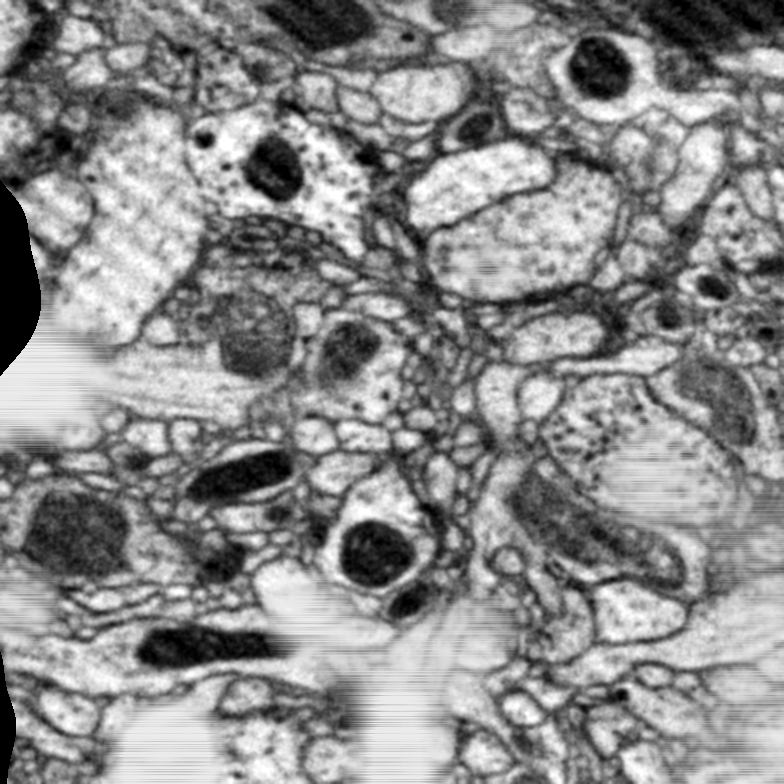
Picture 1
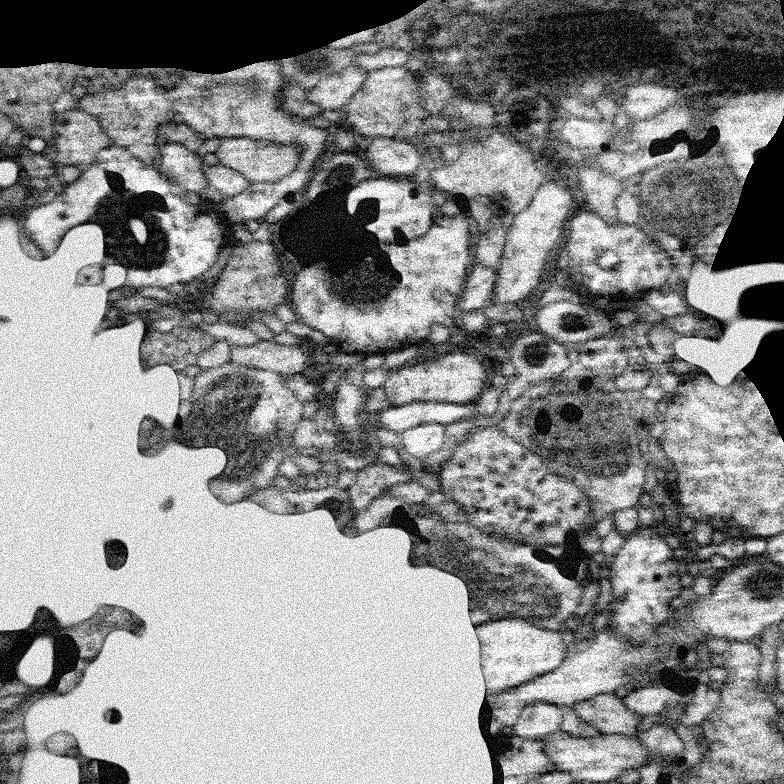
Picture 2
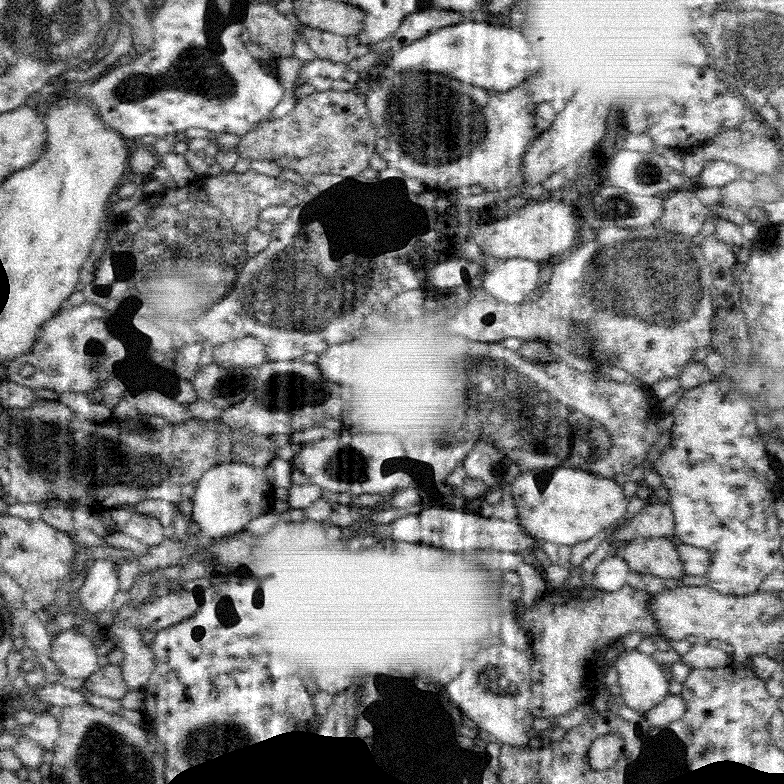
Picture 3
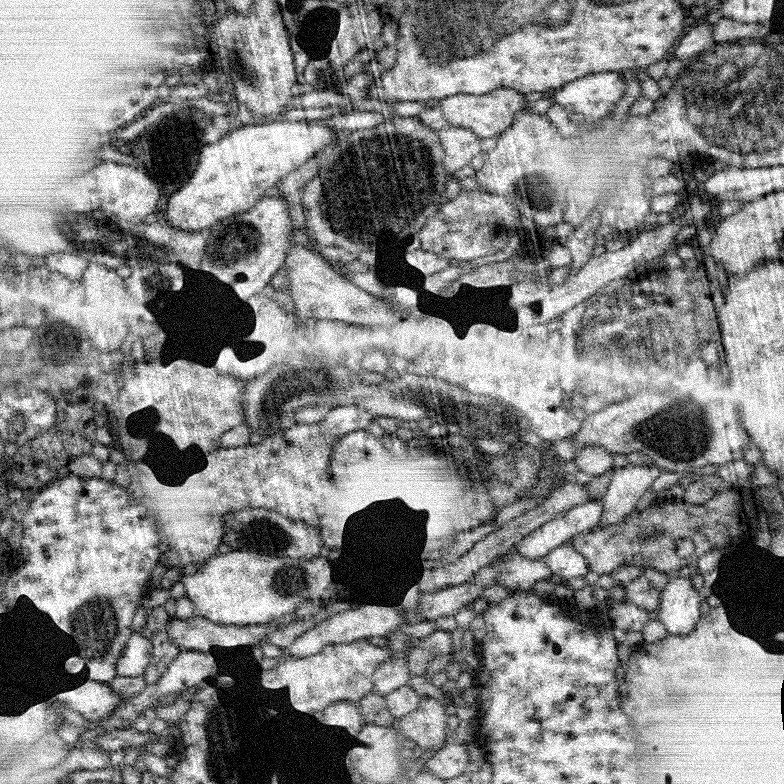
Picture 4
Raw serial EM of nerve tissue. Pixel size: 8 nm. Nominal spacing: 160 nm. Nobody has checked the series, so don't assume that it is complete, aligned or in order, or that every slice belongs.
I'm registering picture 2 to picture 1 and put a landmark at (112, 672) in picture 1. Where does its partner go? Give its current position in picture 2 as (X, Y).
(6, 747)

